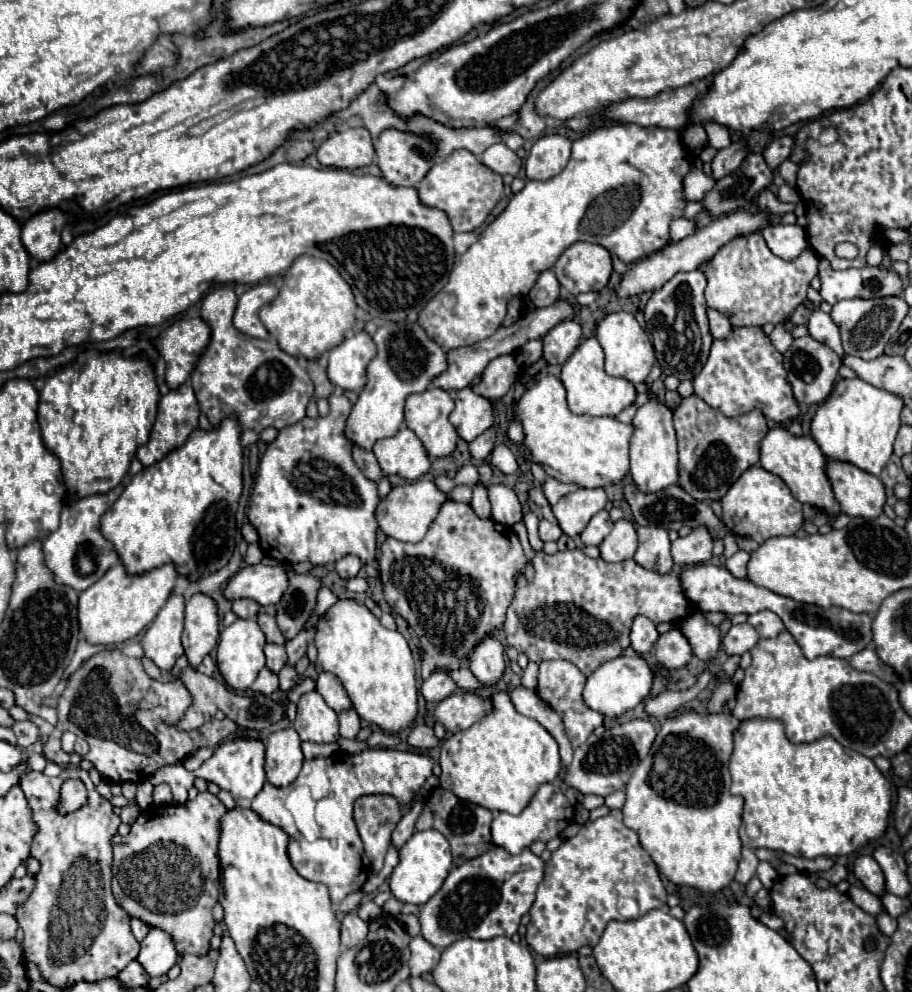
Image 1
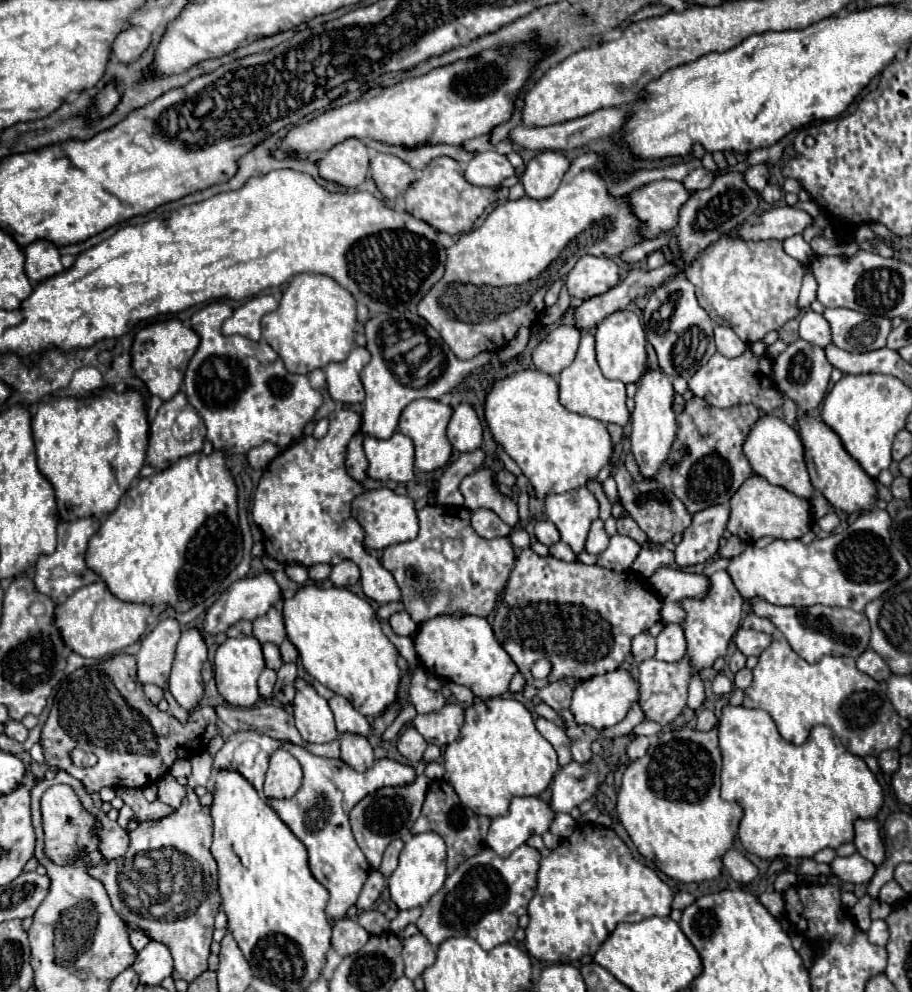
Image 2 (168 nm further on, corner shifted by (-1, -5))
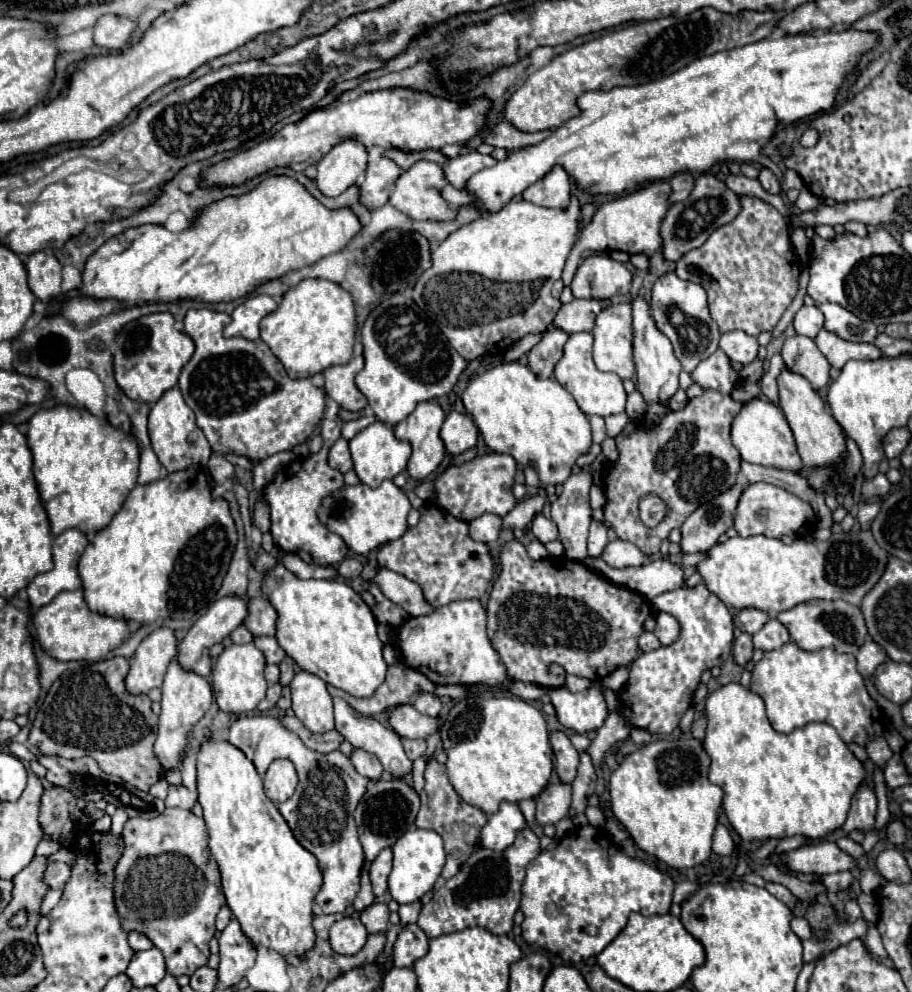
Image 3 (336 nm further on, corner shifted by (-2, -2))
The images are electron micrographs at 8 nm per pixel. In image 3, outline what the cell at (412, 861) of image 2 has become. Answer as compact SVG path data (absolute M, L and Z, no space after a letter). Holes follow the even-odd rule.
M412 829L394 843L392 853L394 853L394 867L388 877L388 891L390 891L392 899L396 899L398 903L414 903L424 893L434 889L434 885L438 883L438 877L442 873L444 859L446 859L442 837L436 831Z

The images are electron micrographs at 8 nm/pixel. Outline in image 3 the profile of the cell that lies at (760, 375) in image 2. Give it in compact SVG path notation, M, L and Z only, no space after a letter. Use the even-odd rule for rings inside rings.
M718 349L708 359L700 361L700 365L692 371L692 381L698 383L702 389L714 389L718 393L730 395L736 389L740 375L732 367L726 353Z

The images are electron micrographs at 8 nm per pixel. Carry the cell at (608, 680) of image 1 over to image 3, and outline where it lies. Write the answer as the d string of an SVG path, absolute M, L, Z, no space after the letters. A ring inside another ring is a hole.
M596 681L592 683L590 689L580 693L570 693L566 689L552 689L550 699L556 707L558 721L564 727L574 729L578 733L588 733L600 729L608 715L604 693L606 693L604 683Z

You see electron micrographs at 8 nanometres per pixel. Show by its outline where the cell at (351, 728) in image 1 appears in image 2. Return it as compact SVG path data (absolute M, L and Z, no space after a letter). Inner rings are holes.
M341 734L341 760L357 772L365 772L373 766L375 756L367 738L355 734Z

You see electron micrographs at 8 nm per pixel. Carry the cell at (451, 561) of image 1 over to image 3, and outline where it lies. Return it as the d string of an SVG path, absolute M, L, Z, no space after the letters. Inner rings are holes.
M434 503L420 507L420 521L400 539L386 543L378 551L378 565L392 569L422 587L422 595L432 607L462 599L482 599L494 579L494 557L488 543L478 543L468 535L468 523L444 513Z

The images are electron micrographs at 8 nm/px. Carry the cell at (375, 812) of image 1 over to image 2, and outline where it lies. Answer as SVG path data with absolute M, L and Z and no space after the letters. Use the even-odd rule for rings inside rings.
M425 774L417 776L411 784L407 786L387 786L387 788L379 788L377 792L365 796L349 814L351 818L351 828L355 834L355 840L359 844L359 848L363 850L363 854L367 856L371 868L379 868L381 858L385 848L389 846L389 842L401 838L401 836L411 836L411 826L415 824L417 816L421 814L421 806L429 788L429 778Z

